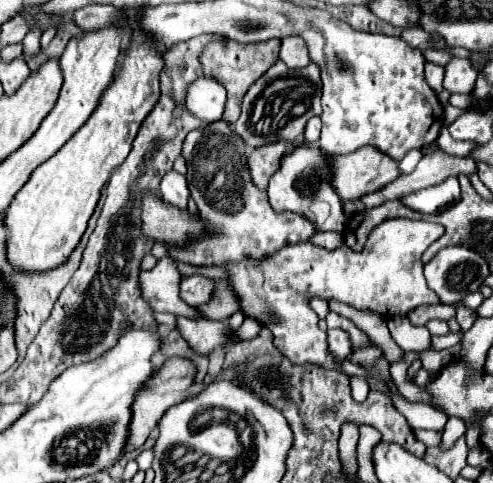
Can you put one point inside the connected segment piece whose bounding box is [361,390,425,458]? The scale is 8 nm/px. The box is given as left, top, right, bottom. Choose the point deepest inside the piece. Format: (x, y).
(376, 410)

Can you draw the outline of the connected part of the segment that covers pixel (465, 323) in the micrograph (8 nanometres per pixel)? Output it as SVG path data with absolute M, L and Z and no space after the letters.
M461 304L457 306L456 311L456 320L460 325L461 331L465 332L465 330L469 330L473 326L475 318L477 318L477 312L471 310L471 308L467 308L467 306L461 306Z

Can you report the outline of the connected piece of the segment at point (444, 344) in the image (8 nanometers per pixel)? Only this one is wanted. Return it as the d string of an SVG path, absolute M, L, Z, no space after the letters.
M449 334L449 336L433 336L431 338L431 346L429 350L443 350L443 348L451 348L453 344L459 342L459 334Z

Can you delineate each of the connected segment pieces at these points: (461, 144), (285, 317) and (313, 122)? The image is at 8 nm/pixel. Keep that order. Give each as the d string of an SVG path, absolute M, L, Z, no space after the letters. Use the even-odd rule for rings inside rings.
M446 125L441 127L439 136L436 140L438 146L447 154L457 157L467 157L476 147L476 143L472 141L454 140Z
M393 218L393 220L385 220L381 226L373 228L373 232L369 234L367 244L361 252L349 250L349 246L345 246L345 244L341 248L329 252L329 250L313 246L309 242L301 242L301 244L287 246L287 248L271 254L269 258L261 260L261 262L247 260L247 262L239 262L239 264L227 264L225 270L229 272L229 284L233 284L237 296L241 300L243 314L253 316L263 326L267 326L275 336L277 348L281 348L281 352L289 360L293 360L295 364L313 362L313 364L319 364L319 366L325 366L331 370L339 370L341 360L329 352L327 332L319 330L317 314L309 308L307 298L309 296L321 296L325 300L335 298L335 300L341 300L341 302L353 306L357 310L373 310L373 312L383 314L383 316L407 314L413 308L423 306L423 304L439 304L437 294L433 294L433 290L429 290L429 294L427 294L427 282L423 276L421 254L443 232L445 232L443 226L427 222L427 220Z
M315 116L307 122L307 128L305 128L305 142L307 144L315 144L319 140L319 134L321 134L321 118Z

